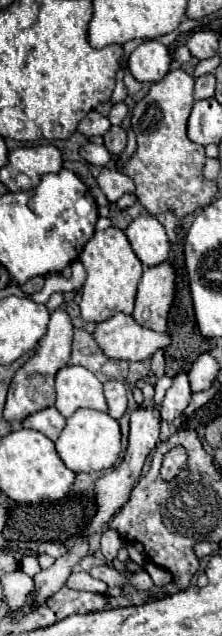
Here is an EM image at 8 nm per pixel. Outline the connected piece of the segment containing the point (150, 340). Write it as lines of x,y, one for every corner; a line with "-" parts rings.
118,312
116,316
100,322
96,326
94,338
104,354
112,360
146,360
156,350
170,344
166,332
154,332
142,328
132,316

